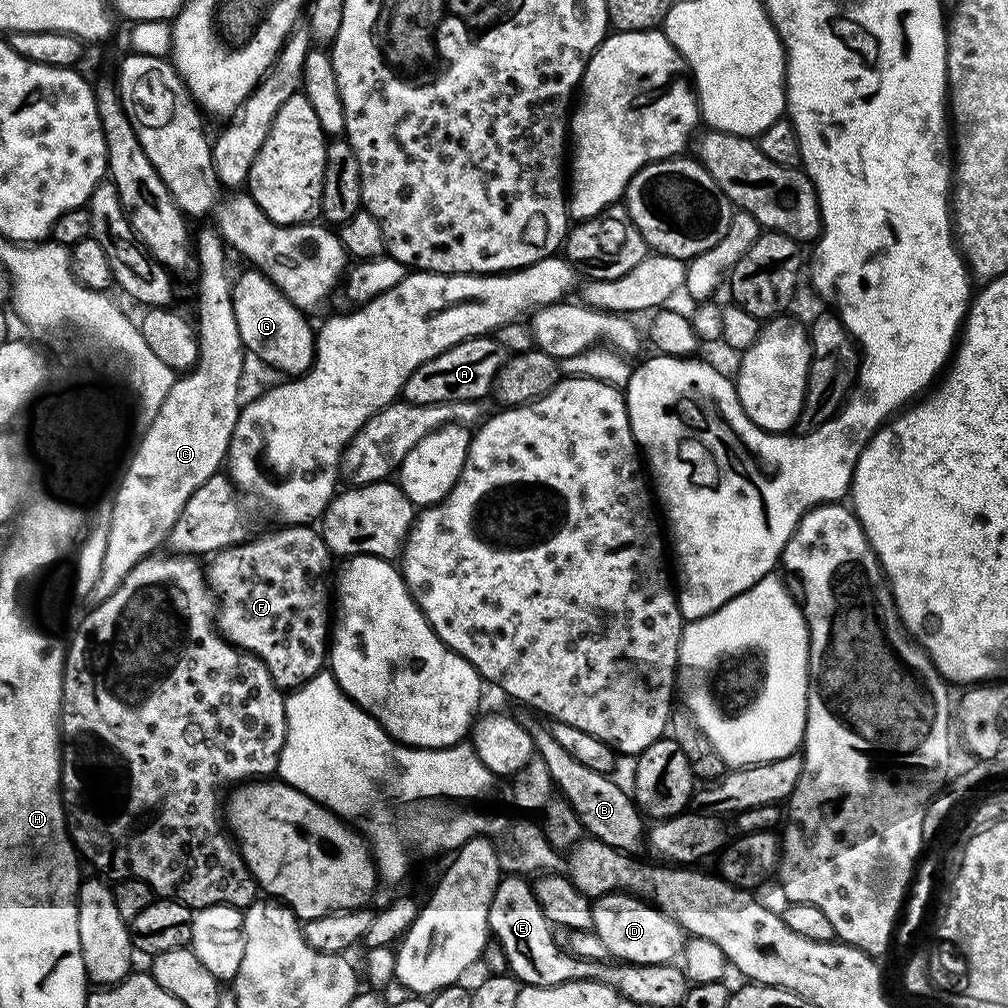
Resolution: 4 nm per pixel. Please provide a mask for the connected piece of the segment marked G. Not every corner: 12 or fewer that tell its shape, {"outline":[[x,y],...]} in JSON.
{"outline":[[261,272],[235,277],[245,349],[288,378],[312,367],[314,328]]}

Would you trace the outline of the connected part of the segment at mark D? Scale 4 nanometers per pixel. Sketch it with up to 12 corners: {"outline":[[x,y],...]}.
{"outline":[[623,890],[592,900],[592,927],[615,959],[670,964],[686,933]]}

